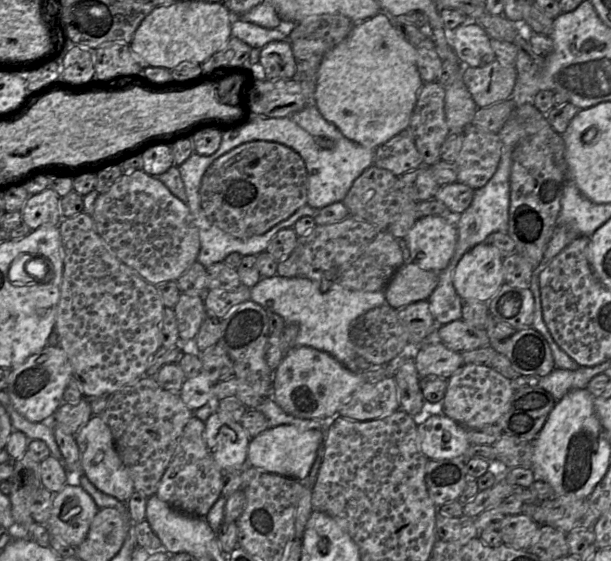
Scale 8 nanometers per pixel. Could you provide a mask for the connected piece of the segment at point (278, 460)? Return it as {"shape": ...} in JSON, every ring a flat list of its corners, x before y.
{"shape":[[292,425,268,428,250,439,247,465,295,480,305,480,315,462,319,447,324,445,324,433,325,430,321,429,301,431]]}

